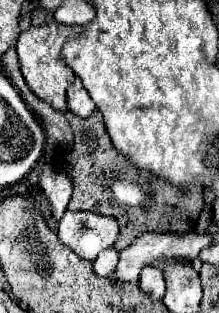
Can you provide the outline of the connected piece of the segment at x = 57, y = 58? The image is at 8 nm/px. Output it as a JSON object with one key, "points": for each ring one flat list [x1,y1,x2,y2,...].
{"points":[[52,22,22,31,20,37,18,37,18,43,16,43,22,75,28,83,28,87,42,101,52,105,56,111,66,109,66,89,72,85,72,81,76,77,74,71,64,63,62,47,70,39,70,35,76,35,80,31,82,31,82,27,78,27,78,25,60,25,60,23]]}

